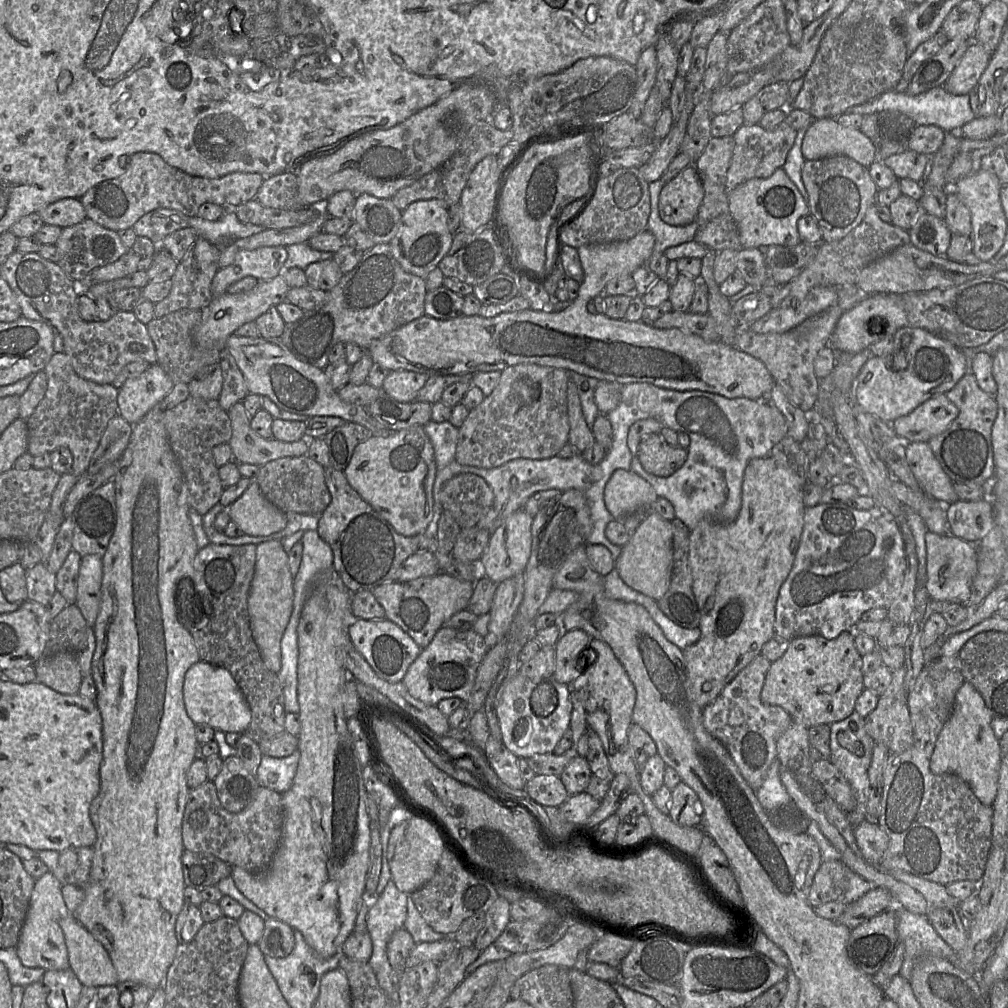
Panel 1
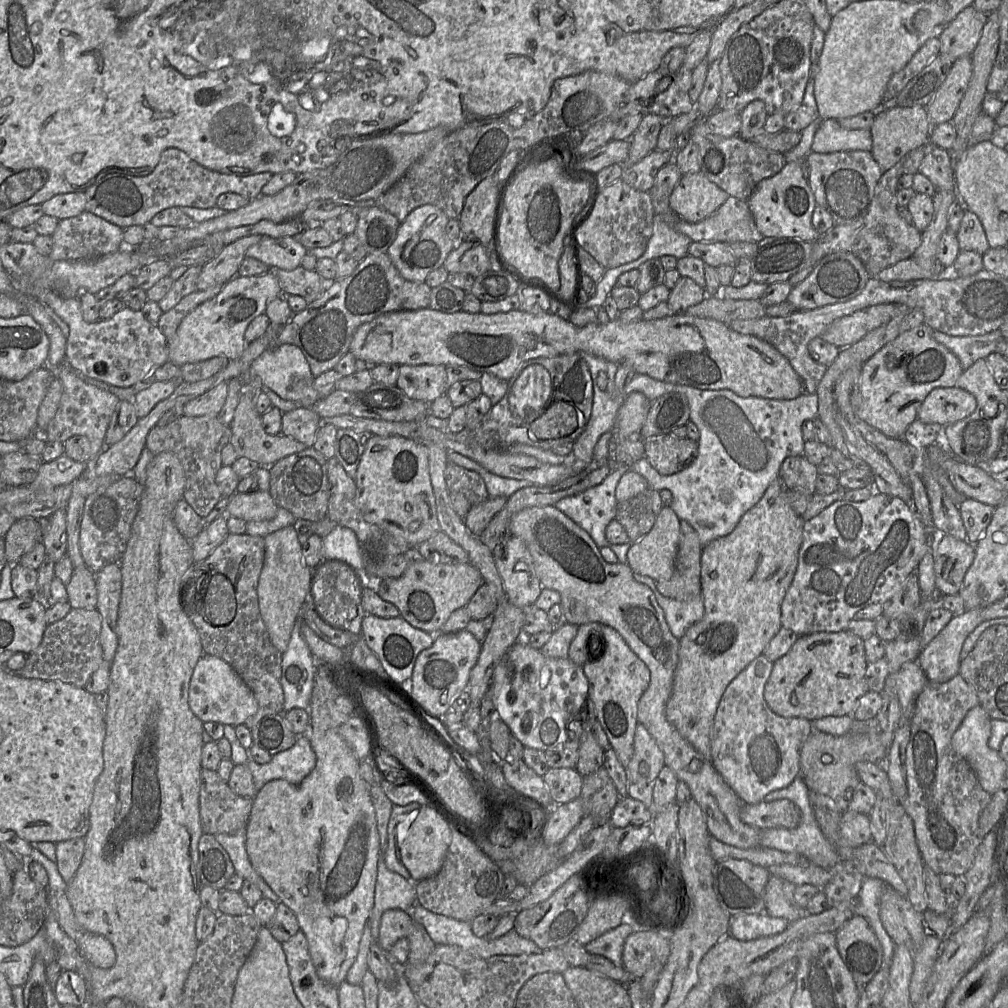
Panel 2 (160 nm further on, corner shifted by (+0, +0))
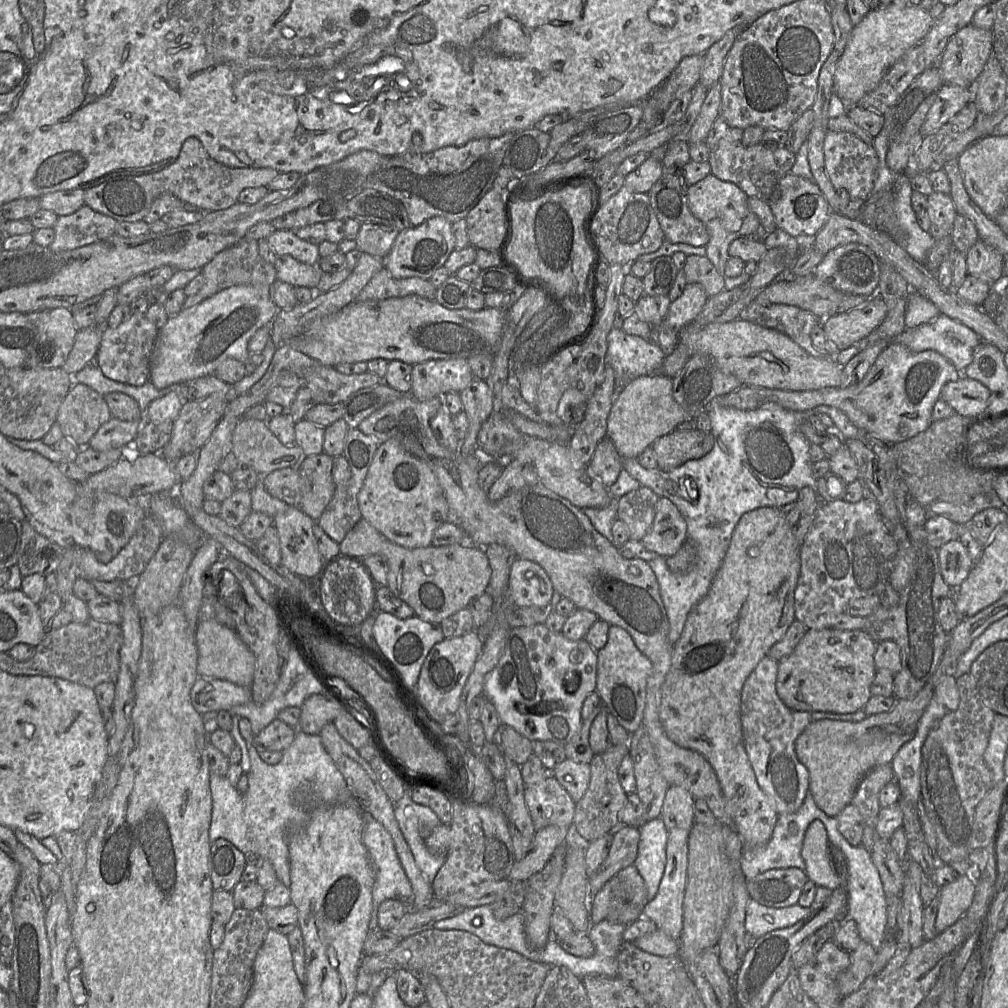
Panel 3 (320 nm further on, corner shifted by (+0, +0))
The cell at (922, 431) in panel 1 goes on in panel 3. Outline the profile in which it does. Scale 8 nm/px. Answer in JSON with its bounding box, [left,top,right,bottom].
[939,374,990,418]

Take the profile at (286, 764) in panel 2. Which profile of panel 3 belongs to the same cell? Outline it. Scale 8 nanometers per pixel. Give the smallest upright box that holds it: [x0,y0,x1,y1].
[209,729,354,887]

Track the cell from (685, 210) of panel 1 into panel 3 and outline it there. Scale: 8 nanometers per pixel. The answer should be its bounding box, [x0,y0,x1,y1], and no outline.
[686,174,760,274]

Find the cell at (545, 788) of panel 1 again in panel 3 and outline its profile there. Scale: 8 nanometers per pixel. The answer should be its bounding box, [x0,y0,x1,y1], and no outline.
[552,759,591,802]

